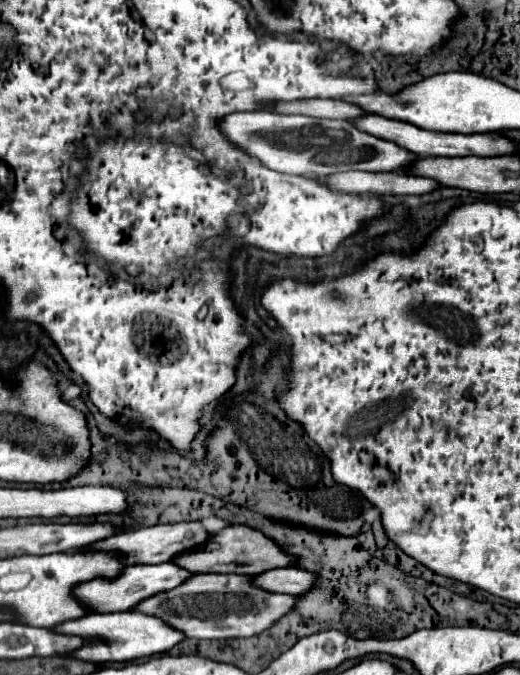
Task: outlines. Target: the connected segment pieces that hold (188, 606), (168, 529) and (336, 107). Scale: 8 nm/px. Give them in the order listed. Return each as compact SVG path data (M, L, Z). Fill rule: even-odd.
M196 574L194 580L186 580L186 584L178 584L178 588L170 592L158 592L158 596L150 596L150 600L144 600L132 610L166 620L166 624L178 628L186 638L212 640L256 636L294 608L294 596L264 592L252 586L250 580L250 576Z
M186 522L186 524L162 524L162 526L148 526L148 528L138 528L138 530L128 530L128 532L120 532L114 536L108 536L106 540L94 542L82 550L98 550L98 552L120 552L122 556L126 556L132 564L162 564L162 562L170 562L176 554L196 548L202 542L206 542L206 528L202 526L202 522Z
M292 100L290 104L274 104L274 108L266 110L278 114L304 114L314 118L340 118L340 120L362 116L362 108L342 100Z

